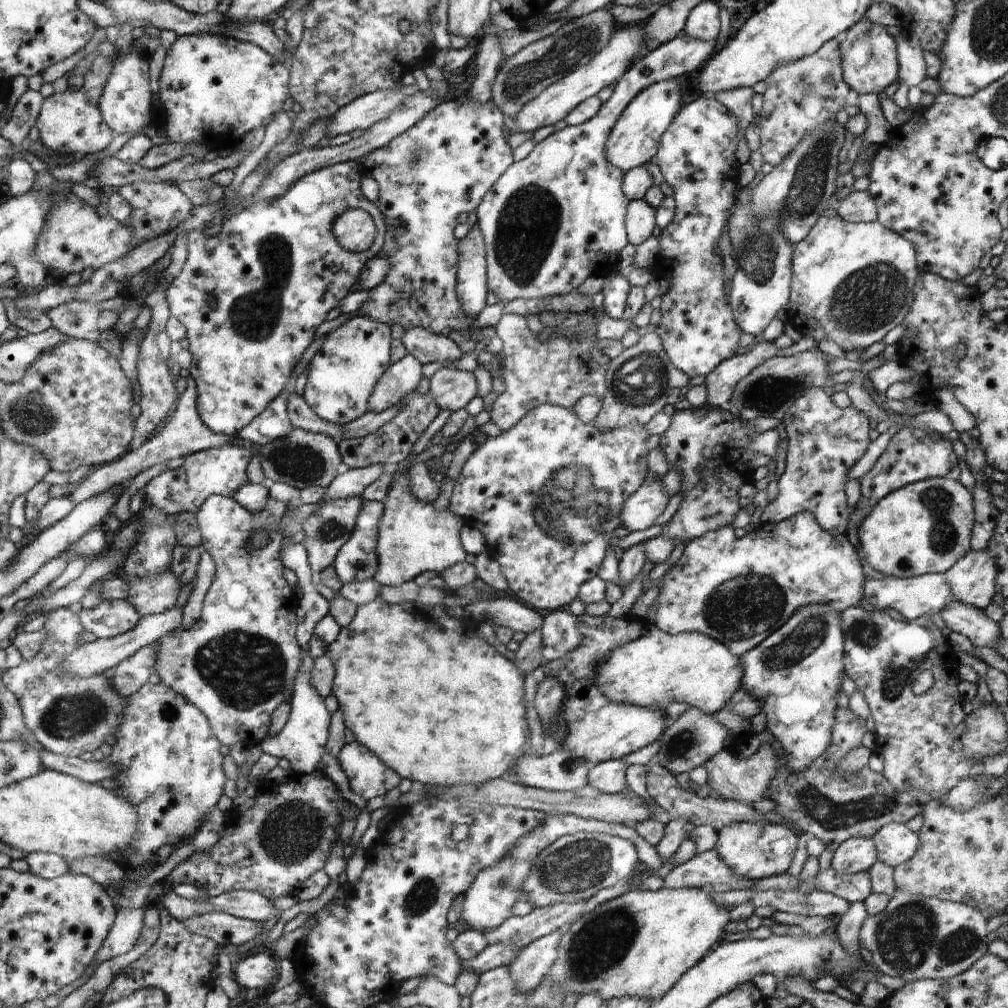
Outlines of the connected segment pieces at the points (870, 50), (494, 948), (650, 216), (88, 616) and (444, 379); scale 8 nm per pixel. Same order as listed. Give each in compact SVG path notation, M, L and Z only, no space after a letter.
M862 20L847 30L846 39L840 45L843 77L857 94L879 94L898 78L896 42L885 26Z
M491 944L490 946L486 946L476 958L462 960L462 971L468 970L468 972L470 972L470 970L472 970L472 972L476 972L476 976L480 976L493 968L498 968L502 965L510 966L512 960L518 956L518 952L520 952L520 950L516 950L516 948L512 948L512 946Z
M644 199L631 200L628 204L626 216L626 229L628 238L634 246L641 242L648 241L652 236L655 223L656 209L652 208Z
M105 599L98 608L82 610L81 617L85 630L96 634L98 639L111 639L134 630L145 616L128 600Z
M443 367L429 378L429 392L441 410L464 409L476 396L478 382L474 373Z

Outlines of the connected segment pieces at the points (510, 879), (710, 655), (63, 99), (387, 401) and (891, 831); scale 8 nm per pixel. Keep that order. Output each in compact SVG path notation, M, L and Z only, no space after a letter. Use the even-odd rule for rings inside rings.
M548 814L548 818L544 818L542 826L538 826L536 830L532 830L530 834L524 834L522 838L511 848L511 853L506 858L502 858L496 866L490 866L486 870L480 870L478 876L474 878L474 882L470 884L470 888L466 890L464 895L464 902L462 902L462 910L460 910L460 918L458 922L464 926L470 926L470 929L476 929L483 934L498 928L512 914L514 904L524 898L522 894L522 884L528 878L530 870L532 870L532 862L534 858L552 842L562 838L563 836L575 834L589 834L589 833L606 833L611 835L618 835L619 837L630 840L636 851L638 852L638 859L647 864L651 871L657 872L662 864L662 858L657 852L655 846L650 846L644 838L632 829L632 826L618 825L617 823L608 823L606 821L598 821L596 819L583 819L571 814Z
M649 624L646 632L636 641L626 646L618 646L611 654L606 654L606 658L598 664L594 674L594 686L610 702L634 704L640 708L652 706L663 713L672 702L684 702L712 716L714 712L722 710L730 702L734 692L740 688L740 680L743 678L740 657L732 654L722 642L701 632L666 634L655 624Z
M84 89L58 92L48 97L39 118L38 128L41 131L42 142L49 150L77 157L106 152L117 136L110 124L106 124L101 105L94 106Z
M406 353L398 362L390 364L382 380L372 390L367 412L384 412L387 408L400 404L416 392L422 377L422 365L412 354Z
M889 823L876 833L872 840L876 845L876 858L890 868L908 862L919 850L920 838L906 824Z

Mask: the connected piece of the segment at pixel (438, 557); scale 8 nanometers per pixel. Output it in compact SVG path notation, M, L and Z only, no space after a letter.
M403 473L399 477L392 478L392 482L388 486L388 492L383 500L384 514L380 526L378 526L378 538L376 538L376 550L378 551L378 568L373 578L381 586L396 587L404 585L408 581L412 581L418 574L427 572L442 573L443 570L450 568L460 562L464 562L466 552L462 548L460 540L460 530L465 525L458 517L449 510L436 510L434 504L426 504L422 500L418 500L412 494L412 484L408 484L408 474Z

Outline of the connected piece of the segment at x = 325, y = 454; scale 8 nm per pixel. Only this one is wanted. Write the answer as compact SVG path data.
M293 428L290 434L286 434L286 438L276 438L274 442L268 442L264 446L257 446L254 455L260 460L268 483L286 483L299 491L308 486L326 489L332 479L338 475L337 469L342 463L337 443L333 438L322 433L310 432L299 428Z

